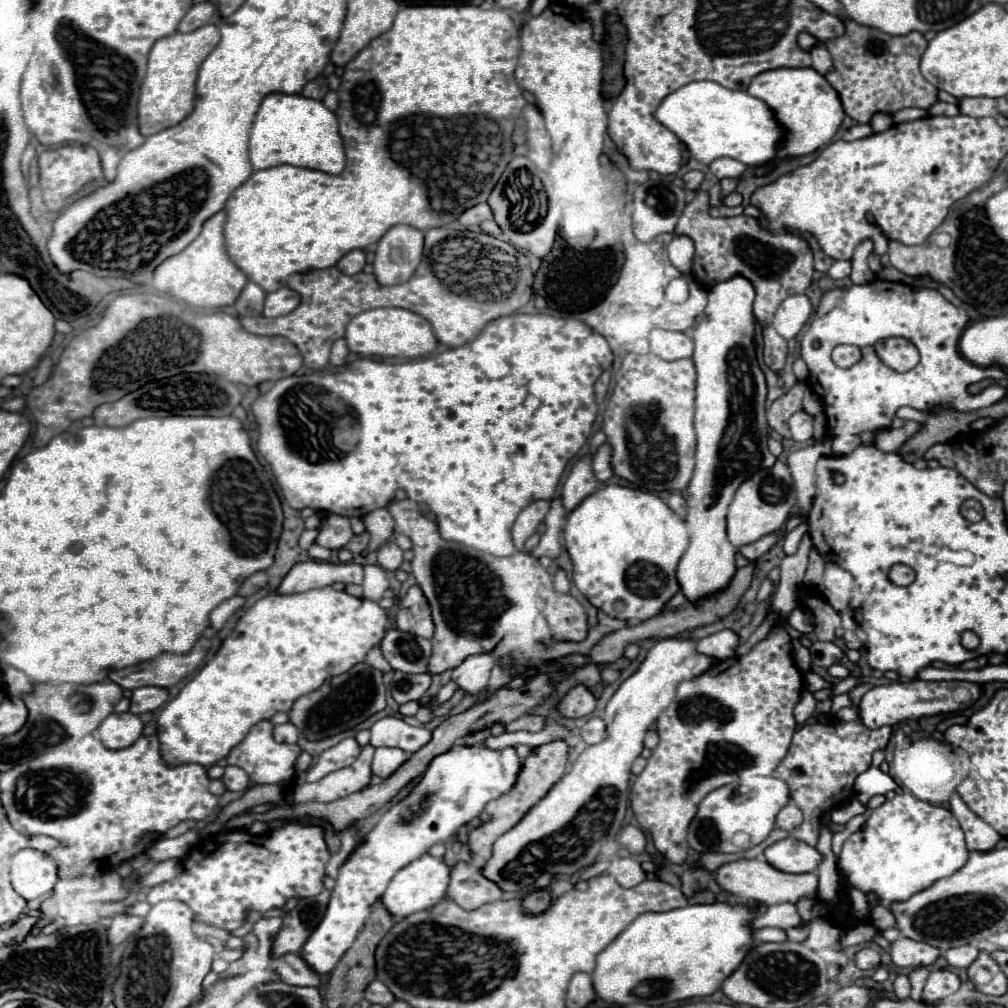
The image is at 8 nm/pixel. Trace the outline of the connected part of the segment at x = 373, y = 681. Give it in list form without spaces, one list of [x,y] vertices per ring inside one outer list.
[[[358,664],[350,672],[326,680],[318,690],[298,698],[288,716],[290,722],[298,726],[298,730],[308,740],[322,740],[358,726],[360,722],[364,722],[366,718],[384,708],[386,708],[386,688],[382,682],[382,672],[366,664]]]

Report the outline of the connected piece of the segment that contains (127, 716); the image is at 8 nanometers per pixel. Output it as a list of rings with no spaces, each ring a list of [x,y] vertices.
[[[114,712],[98,726],[98,738],[106,748],[120,750],[132,746],[142,736],[142,728],[144,724],[136,714]]]

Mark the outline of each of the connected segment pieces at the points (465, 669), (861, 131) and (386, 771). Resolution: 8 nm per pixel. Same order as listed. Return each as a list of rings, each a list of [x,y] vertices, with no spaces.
[[[494,652],[492,654],[476,654],[466,658],[458,668],[452,670],[452,680],[470,696],[478,696],[490,678],[490,670],[494,666]]]
[[[852,126],[848,132],[844,132],[842,140],[846,142],[852,142],[852,140],[860,140],[860,138],[866,138],[872,134],[872,128],[870,126]]]
[[[376,748],[374,760],[372,760],[372,772],[380,778],[388,778],[390,774],[394,774],[394,770],[398,770],[398,766],[402,766],[402,762],[406,762],[406,758],[410,756],[404,750]]]

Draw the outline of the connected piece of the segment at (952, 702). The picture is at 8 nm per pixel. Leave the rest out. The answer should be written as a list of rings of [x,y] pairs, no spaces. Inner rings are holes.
[[[908,680],[908,682],[892,682],[884,686],[876,686],[868,690],[860,702],[860,720],[868,728],[896,726],[904,720],[920,720],[936,714],[952,714],[970,708],[980,696],[984,688],[974,682],[924,682],[924,680]]]

